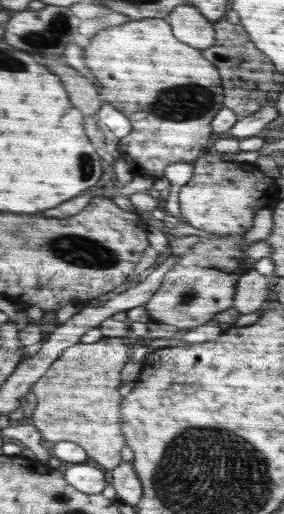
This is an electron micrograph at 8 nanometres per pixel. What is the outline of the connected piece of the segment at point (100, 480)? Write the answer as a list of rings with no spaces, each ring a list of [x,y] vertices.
[[[72,463],[63,468],[64,480],[80,492],[98,494],[106,488],[106,478],[102,469],[98,470],[86,463]]]

